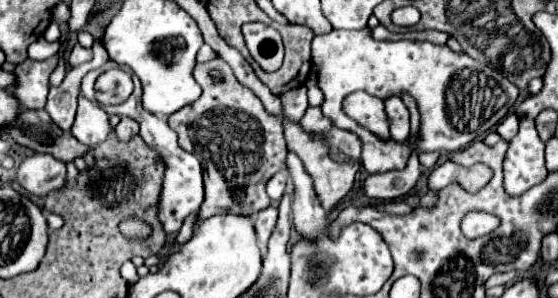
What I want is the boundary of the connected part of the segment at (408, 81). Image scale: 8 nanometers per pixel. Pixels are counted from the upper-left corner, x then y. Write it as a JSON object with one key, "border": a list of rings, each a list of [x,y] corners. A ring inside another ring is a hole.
{"border":[[[371,29],[359,31],[331,31],[327,35],[315,35],[311,43],[311,63],[317,69],[319,87],[325,93],[321,105],[323,113],[345,131],[355,131],[363,143],[361,163],[367,173],[387,173],[403,169],[411,147],[409,143],[381,141],[355,121],[347,119],[341,109],[343,99],[353,91],[367,91],[379,99],[389,95],[401,95],[407,91],[419,105],[421,113],[421,141],[417,151],[453,153],[465,149],[485,131],[493,129],[507,111],[515,105],[519,89],[505,79],[499,71],[471,59],[465,53],[455,53],[447,45],[433,45],[427,41],[377,41],[371,37]]]}

